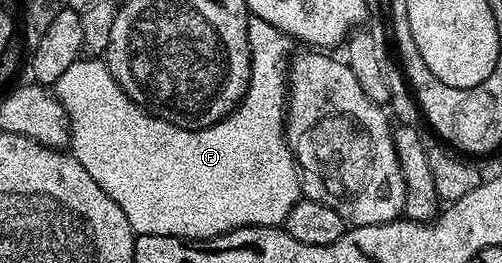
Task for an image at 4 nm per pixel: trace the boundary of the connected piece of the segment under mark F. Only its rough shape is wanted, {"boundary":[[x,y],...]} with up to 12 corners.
{"boundary":[[251,17],[246,95],[188,130],[83,56],[52,93],[135,235],[277,226],[291,39]]}

